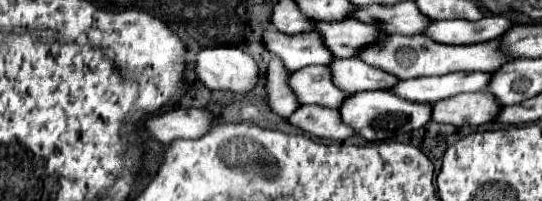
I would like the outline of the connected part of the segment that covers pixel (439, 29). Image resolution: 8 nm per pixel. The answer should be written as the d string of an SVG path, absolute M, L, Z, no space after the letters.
M484 16L482 20L468 22L468 20L432 20L424 36L438 44L478 44L488 42L506 32L512 22L504 16Z

